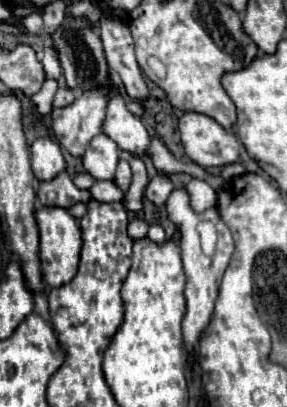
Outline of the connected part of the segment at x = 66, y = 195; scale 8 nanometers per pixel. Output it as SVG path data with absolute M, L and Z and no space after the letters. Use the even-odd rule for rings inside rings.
M61 172L61 176L57 176L57 180L51 180L49 184L39 184L37 198L43 206L71 208L77 202L87 204L91 200L91 192L77 188L73 184L71 176L67 172Z

